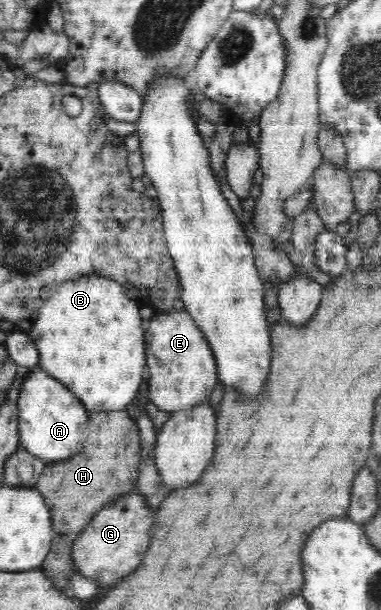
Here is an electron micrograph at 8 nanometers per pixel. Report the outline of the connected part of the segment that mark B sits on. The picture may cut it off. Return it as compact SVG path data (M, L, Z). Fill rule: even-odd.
M89 274L62 283L42 303L37 320L26 331L37 344L38 365L61 381L90 412L126 410L137 399L148 374L145 330L142 328L139 302L130 299L125 286L113 279Z

